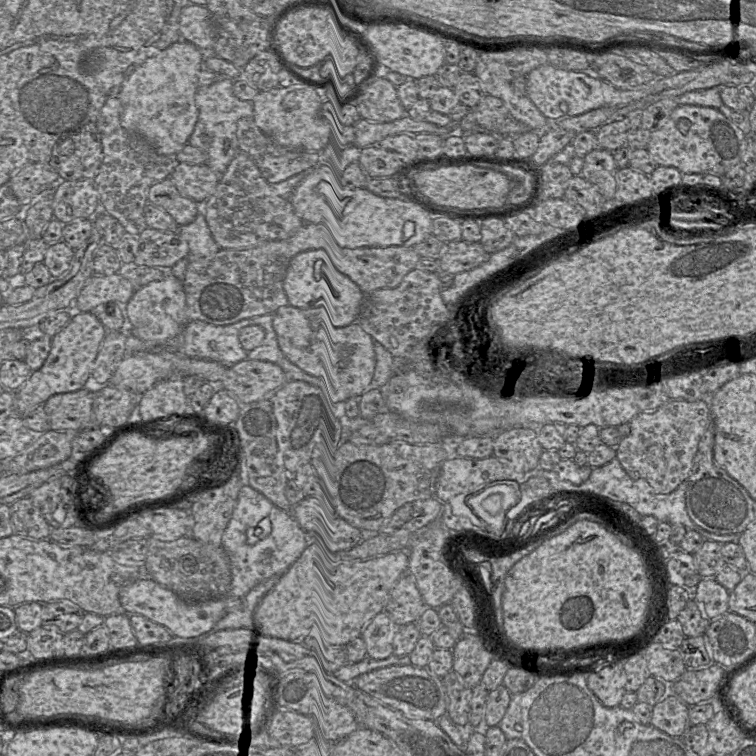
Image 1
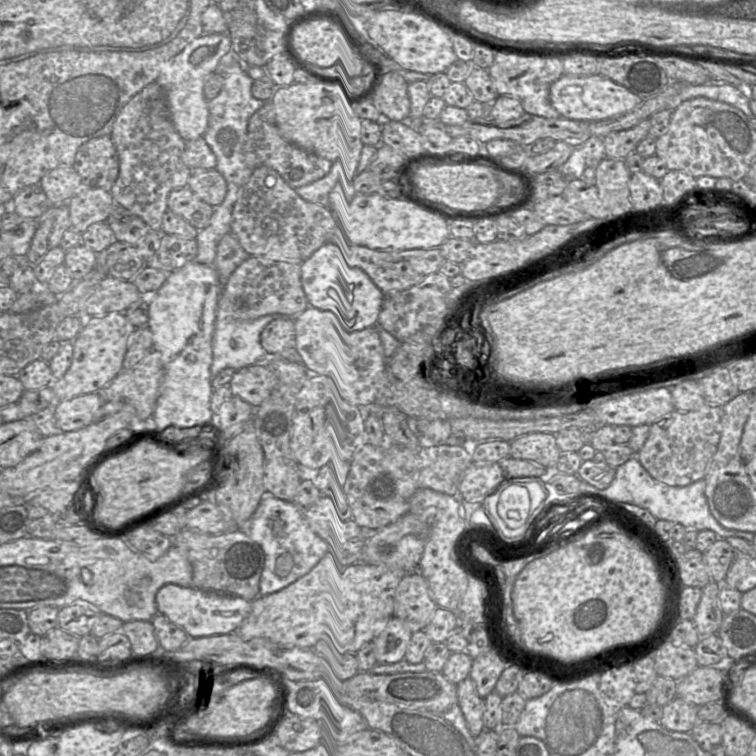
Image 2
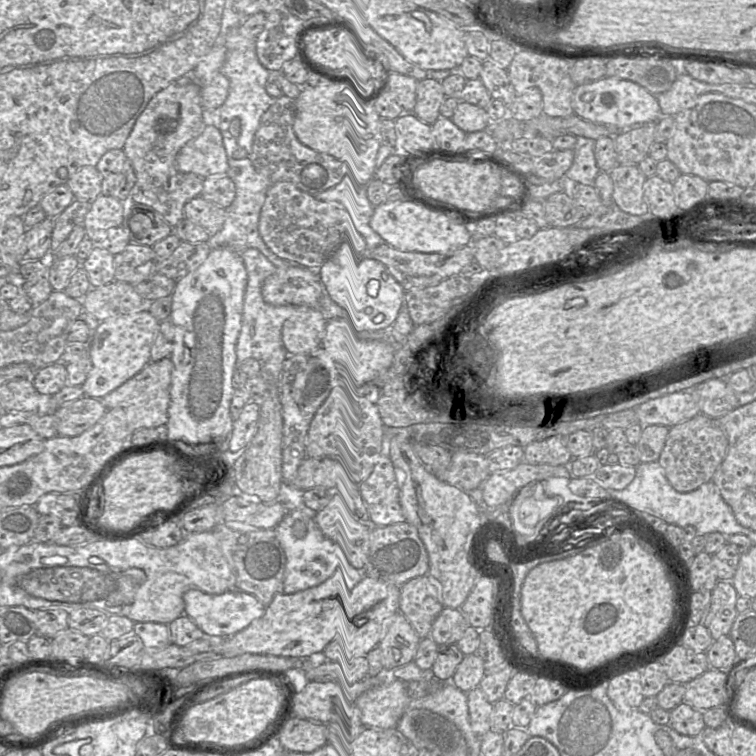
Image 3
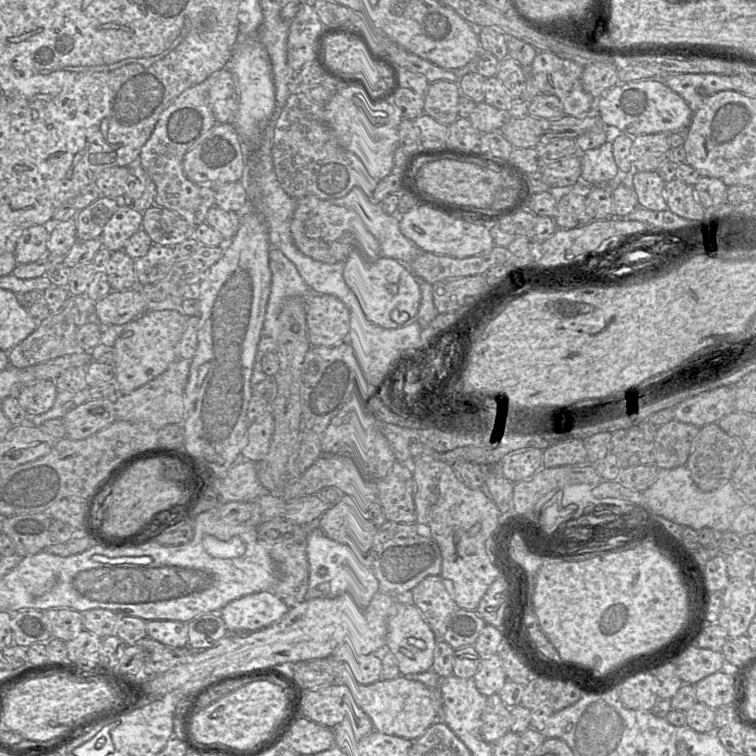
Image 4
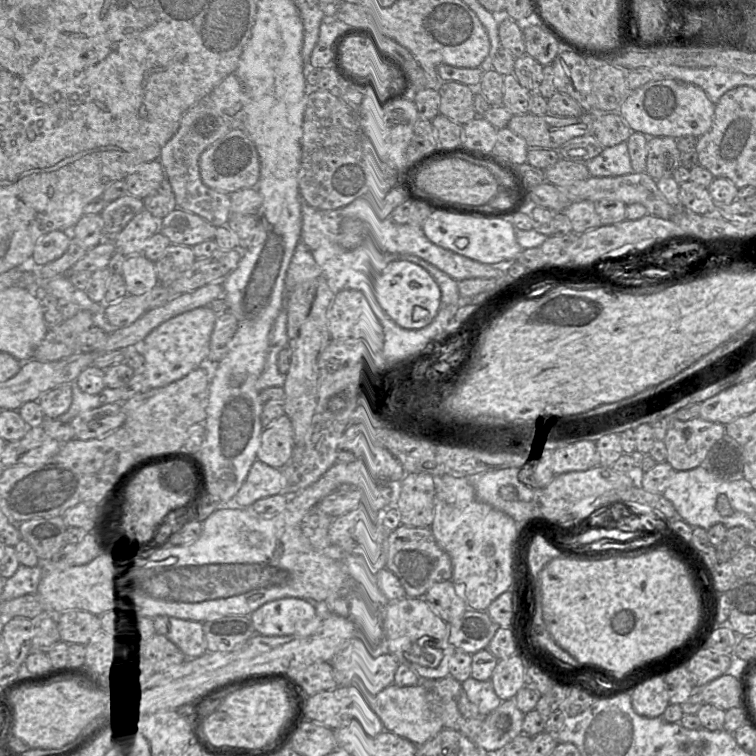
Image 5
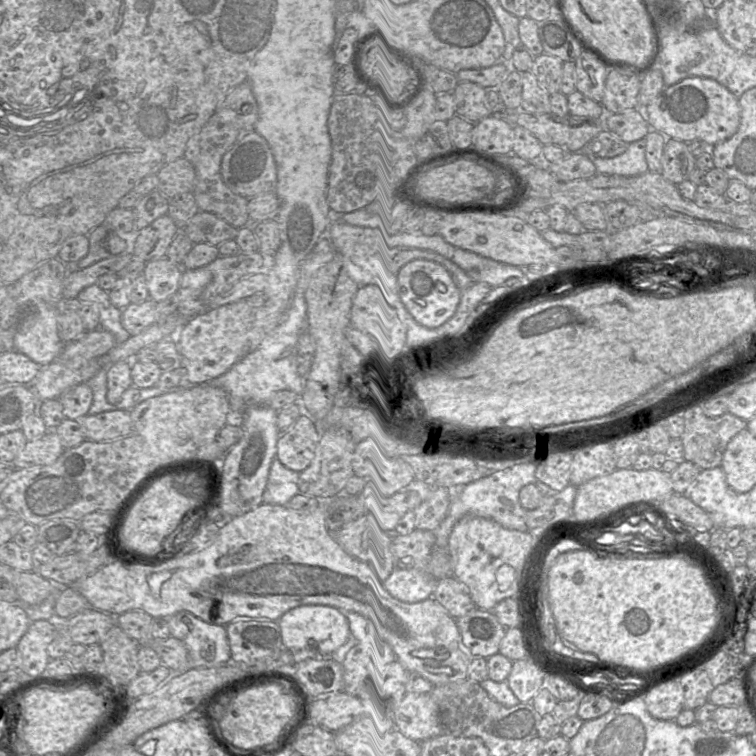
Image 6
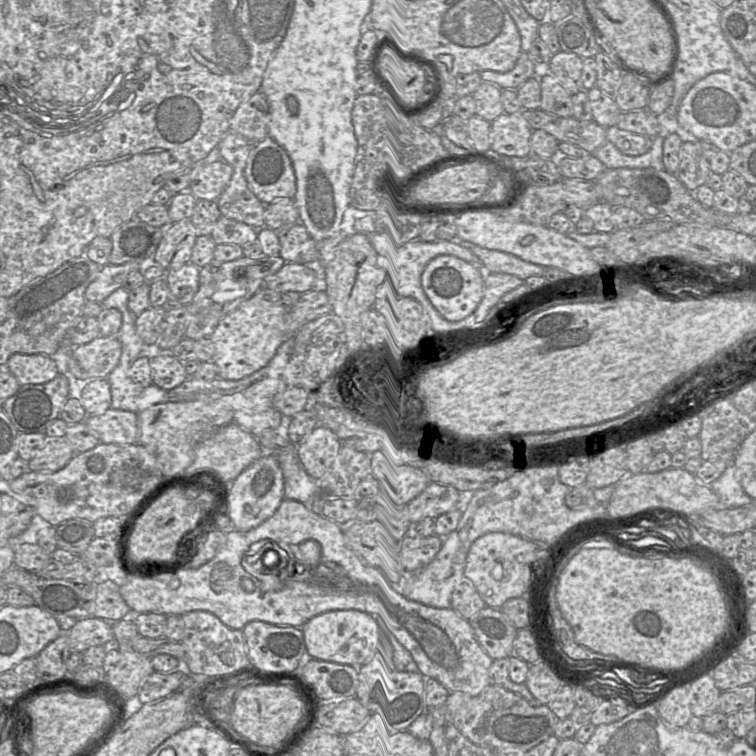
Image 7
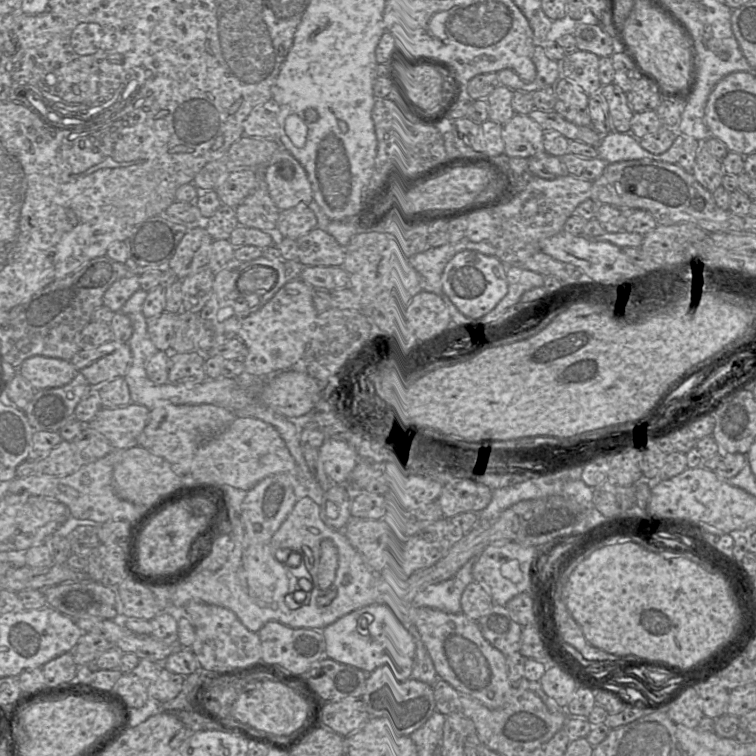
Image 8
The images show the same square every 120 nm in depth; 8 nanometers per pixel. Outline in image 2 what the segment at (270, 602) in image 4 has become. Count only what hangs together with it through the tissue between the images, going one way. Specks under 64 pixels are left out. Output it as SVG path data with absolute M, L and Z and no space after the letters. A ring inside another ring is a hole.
M177 584L162 586L155 596L158 614L182 628L190 638L223 635L236 632L253 608L253 602L236 595L207 592Z

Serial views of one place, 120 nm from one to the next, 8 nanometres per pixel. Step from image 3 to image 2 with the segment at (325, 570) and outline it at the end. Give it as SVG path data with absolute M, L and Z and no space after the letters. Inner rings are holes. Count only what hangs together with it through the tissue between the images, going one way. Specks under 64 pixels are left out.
M265 492L244 530L266 554L266 567L261 575L261 596L282 590L307 574L329 551L329 545L312 531L302 509L293 502L275 498Z

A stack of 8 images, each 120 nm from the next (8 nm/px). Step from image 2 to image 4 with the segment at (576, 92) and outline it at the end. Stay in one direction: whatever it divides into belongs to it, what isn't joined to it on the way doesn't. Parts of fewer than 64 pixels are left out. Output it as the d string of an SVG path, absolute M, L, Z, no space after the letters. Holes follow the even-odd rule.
M640 80L618 83L595 100L595 114L608 130L636 137L686 130L693 111L684 99L667 87L663 80Z

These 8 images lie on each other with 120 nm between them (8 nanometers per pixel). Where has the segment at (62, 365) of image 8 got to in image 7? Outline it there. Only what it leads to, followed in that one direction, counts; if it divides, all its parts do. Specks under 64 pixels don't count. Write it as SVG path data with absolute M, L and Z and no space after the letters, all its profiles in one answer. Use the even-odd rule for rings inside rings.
M14 354L5 366L20 386L44 384L59 375L56 362L44 354Z

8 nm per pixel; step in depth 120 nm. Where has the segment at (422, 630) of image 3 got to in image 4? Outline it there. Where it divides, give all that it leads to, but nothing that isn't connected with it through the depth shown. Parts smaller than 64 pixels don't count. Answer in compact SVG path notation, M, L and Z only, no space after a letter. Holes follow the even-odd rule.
M428 576L409 593L409 601L421 612L437 639L442 638L452 614L459 607L454 601L454 585L440 576Z

